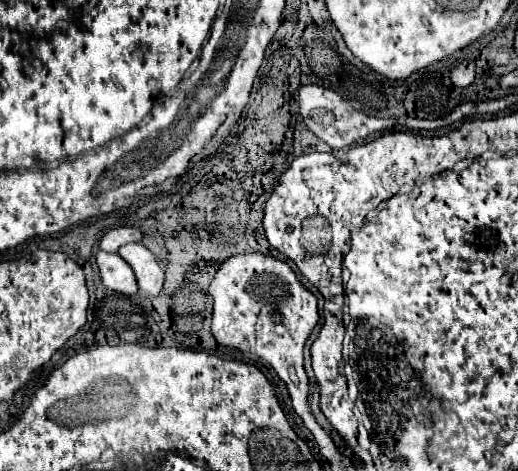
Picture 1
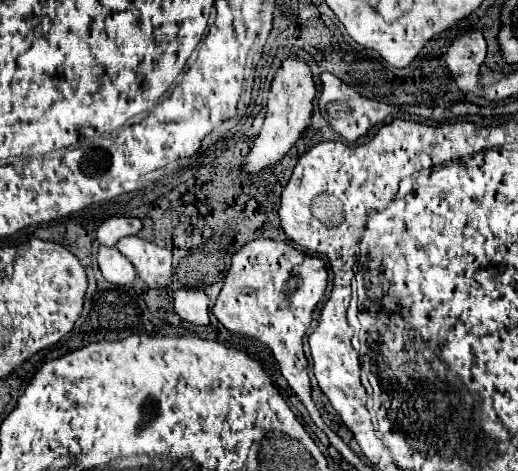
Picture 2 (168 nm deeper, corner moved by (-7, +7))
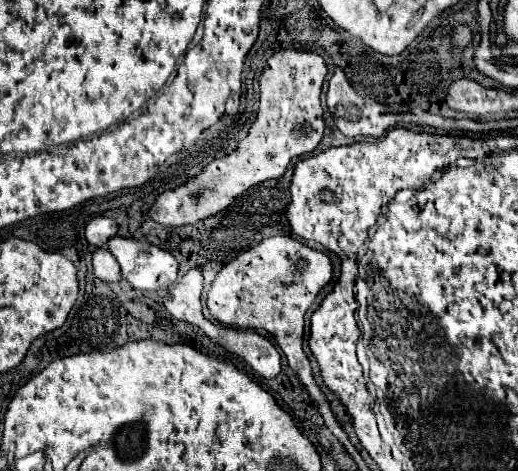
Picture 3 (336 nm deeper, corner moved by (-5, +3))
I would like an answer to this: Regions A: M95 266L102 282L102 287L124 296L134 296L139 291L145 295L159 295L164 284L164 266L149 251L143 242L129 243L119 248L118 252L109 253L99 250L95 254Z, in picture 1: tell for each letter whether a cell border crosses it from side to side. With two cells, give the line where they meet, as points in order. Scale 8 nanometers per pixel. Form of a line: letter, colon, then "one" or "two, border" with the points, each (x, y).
A: two, border (118, 252), (130, 267), (137, 282)

